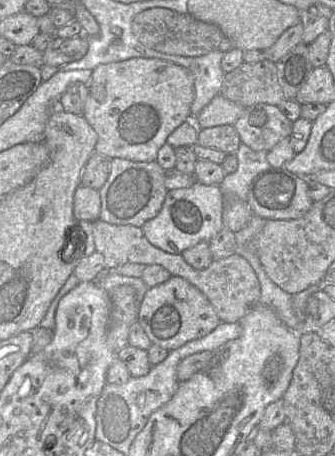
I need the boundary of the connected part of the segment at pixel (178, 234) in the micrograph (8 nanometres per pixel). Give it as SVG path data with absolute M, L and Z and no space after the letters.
M196 181L190 187L169 190L159 213L141 228L155 247L171 254L181 254L202 241L208 242L223 228L224 207L225 195L220 185Z

